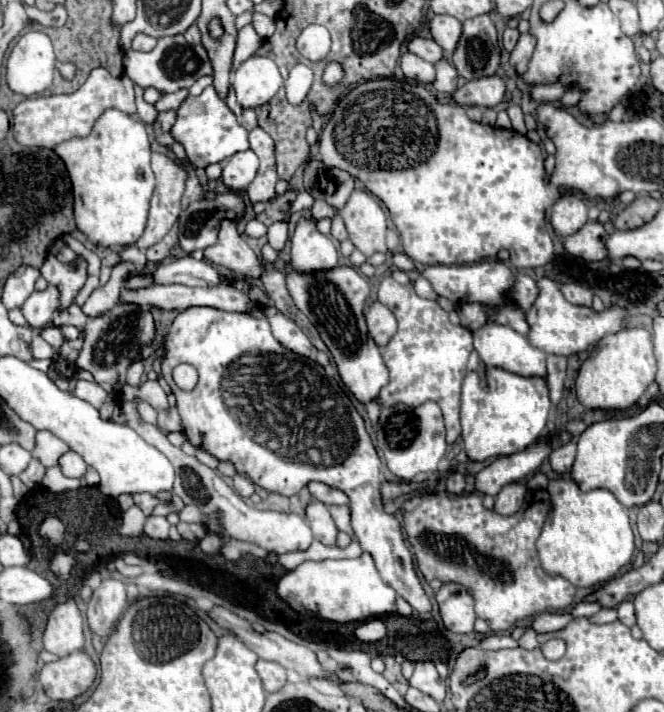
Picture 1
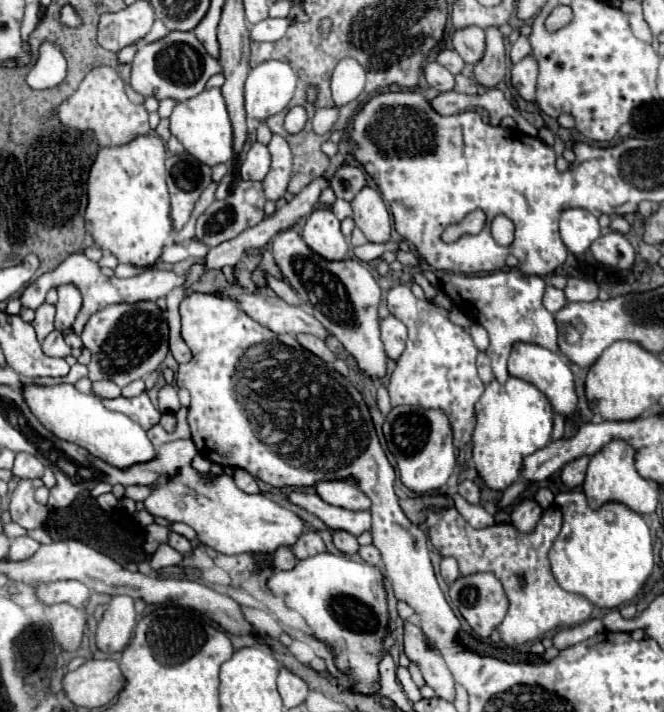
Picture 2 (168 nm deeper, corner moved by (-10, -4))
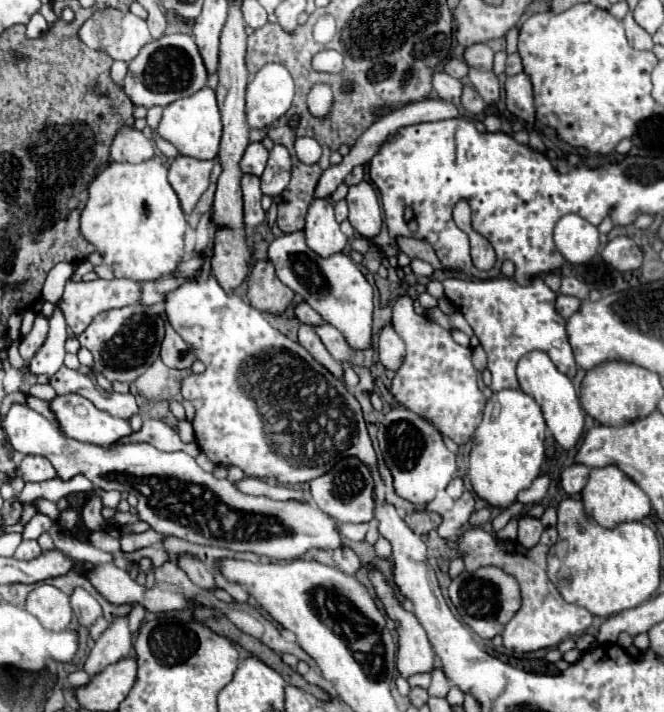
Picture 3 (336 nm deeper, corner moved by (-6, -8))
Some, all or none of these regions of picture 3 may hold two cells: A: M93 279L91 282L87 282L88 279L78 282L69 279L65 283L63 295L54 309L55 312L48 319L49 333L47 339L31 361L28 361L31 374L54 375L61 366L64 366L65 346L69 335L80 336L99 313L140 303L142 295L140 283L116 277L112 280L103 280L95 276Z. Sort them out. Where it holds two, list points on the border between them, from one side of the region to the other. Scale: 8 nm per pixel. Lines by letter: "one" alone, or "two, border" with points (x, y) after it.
A: two, border (57, 305), (64, 319), (70, 333)

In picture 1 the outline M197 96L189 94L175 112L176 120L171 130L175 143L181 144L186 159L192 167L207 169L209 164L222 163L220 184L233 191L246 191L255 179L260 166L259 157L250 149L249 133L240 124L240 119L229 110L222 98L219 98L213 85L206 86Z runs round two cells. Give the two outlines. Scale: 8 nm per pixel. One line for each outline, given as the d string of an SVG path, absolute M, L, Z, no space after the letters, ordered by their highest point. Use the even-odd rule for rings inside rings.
M213 85L206 86L197 96L189 94L175 112L176 120L171 130L175 143L181 144L186 159L192 167L207 169L209 164L226 163L236 152L250 149L249 133L240 124L240 119L229 110L222 98L219 98Z
M252 149L236 152L222 165L219 182L225 184L225 189L245 192L255 179L259 166L259 157Z

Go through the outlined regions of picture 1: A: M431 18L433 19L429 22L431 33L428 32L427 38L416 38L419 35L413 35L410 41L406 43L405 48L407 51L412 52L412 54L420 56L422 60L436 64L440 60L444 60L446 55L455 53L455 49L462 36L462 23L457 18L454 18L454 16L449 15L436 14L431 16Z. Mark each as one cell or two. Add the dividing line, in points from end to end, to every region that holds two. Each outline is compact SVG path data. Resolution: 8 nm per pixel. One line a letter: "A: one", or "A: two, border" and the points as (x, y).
A: two, border (430, 35), (438, 45), (445, 55)

